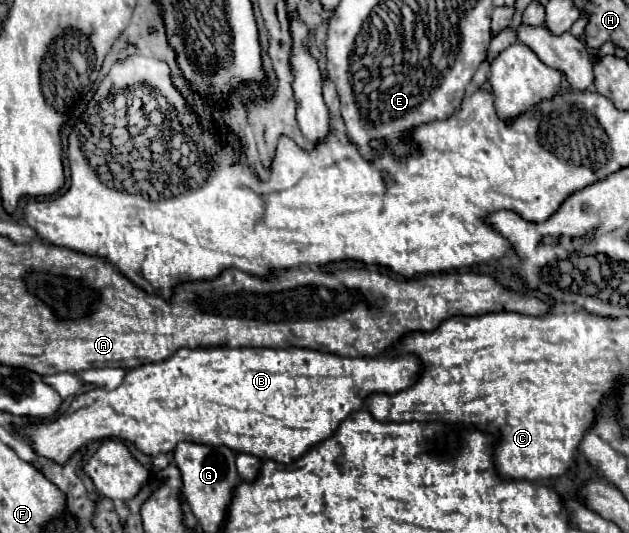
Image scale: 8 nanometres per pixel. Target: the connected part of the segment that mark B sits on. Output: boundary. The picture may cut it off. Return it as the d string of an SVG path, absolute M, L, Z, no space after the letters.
M216 347L212 349L178 349L170 359L166 361L160 361L160 363L148 363L148 365L140 365L136 369L130 369L124 377L124 383L114 389L114 391L108 391L108 389L92 389L88 393L82 393L78 395L68 411L54 419L54 421L42 421L38 425L28 425L24 429L20 429L20 435L24 439L28 439L34 447L34 451L42 457L48 457L56 463L64 463L74 451L78 451L80 447L88 445L92 439L94 441L100 441L100 439L108 439L108 437L114 437L114 439L122 439L122 441L130 441L134 443L140 451L148 453L148 455L158 455L158 453L170 453L176 449L178 443L182 441L190 441L190 443L200 443L200 445L208 445L208 447L218 447L218 445L224 445L236 453L248 453L248 455L254 455L254 457L260 457L262 461L276 461L276 463L290 463L294 459L298 459L300 455L306 453L308 447L314 447L318 445L320 441L324 439L330 439L334 433L336 433L336 427L354 411L362 409L364 407L364 401L368 395L374 395L374 393L388 393L388 395L394 395L398 391L404 391L408 387L412 387L412 383L416 381L416 377L420 377L424 365L420 363L420 359L416 355L386 355L386 357L340 357L340 355L334 355L334 353L320 353L320 351L312 351L312 349L304 349L301 347L288 348L288 349L274 349L274 348L258 348L258 347Z

